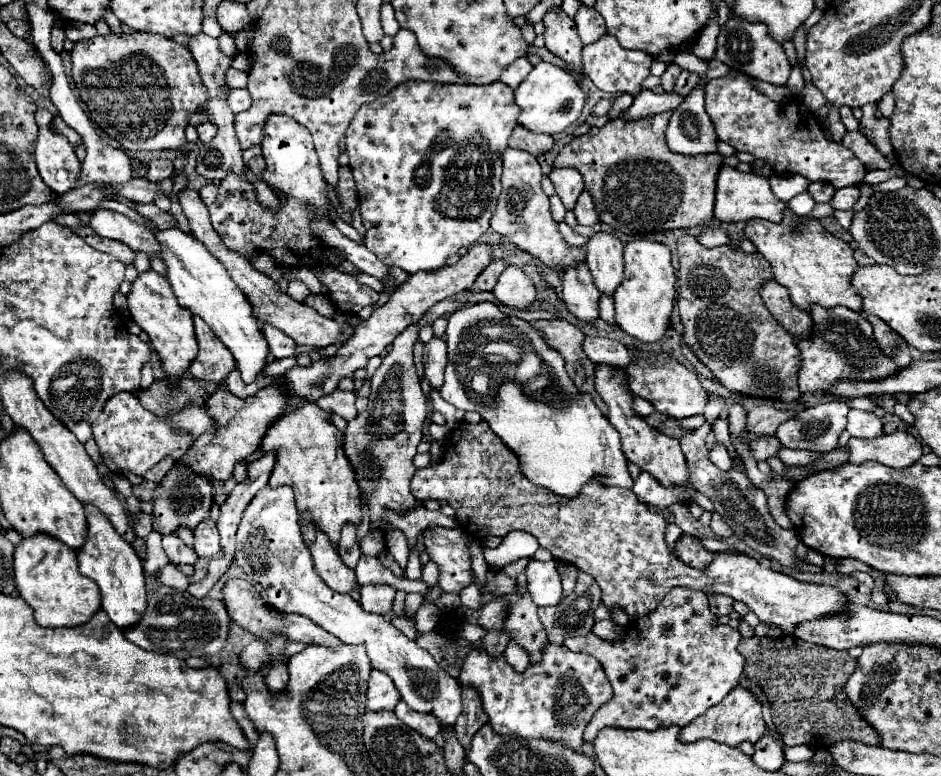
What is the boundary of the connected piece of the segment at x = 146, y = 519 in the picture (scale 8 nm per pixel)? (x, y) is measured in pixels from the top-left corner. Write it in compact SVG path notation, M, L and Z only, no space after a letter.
M140 514L140 516L136 516L138 520L134 520L134 530L136 530L136 536L138 538L142 538L142 540L146 540L146 536L152 532L152 518L148 516L148 514Z

